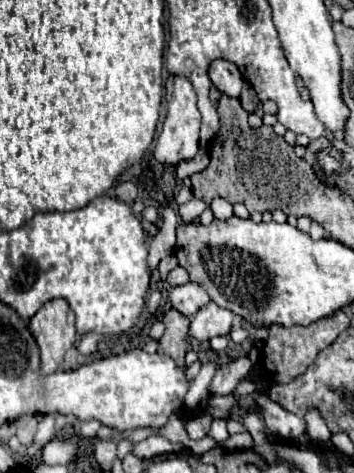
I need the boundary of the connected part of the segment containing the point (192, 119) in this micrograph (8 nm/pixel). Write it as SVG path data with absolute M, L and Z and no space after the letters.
M170 75L166 81L166 101L168 101L168 115L164 119L162 133L154 147L154 157L164 165L178 165L180 161L188 161L198 153L200 113L196 107L196 93L192 83L186 77Z

